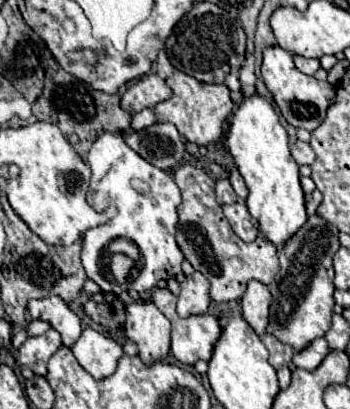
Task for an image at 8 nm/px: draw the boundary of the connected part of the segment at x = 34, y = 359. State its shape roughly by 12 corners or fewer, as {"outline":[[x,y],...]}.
{"outline":[[57,330],[29,336],[17,360],[35,374],[47,374],[47,360],[61,346]]}

